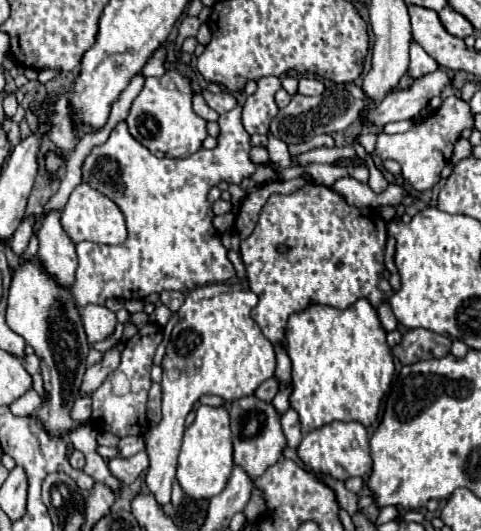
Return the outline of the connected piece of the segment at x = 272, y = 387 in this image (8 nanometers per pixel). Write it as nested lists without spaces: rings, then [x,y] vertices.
[[[273,376],[273,378],[269,378],[267,382],[263,382],[263,384],[255,390],[255,396],[257,396],[257,398],[263,398],[263,400],[271,400],[271,398],[275,398],[277,392],[279,392],[279,380]]]

